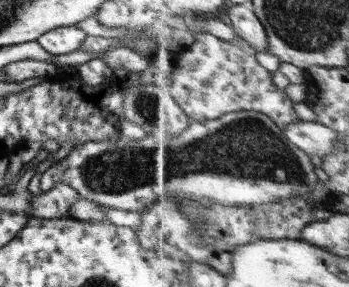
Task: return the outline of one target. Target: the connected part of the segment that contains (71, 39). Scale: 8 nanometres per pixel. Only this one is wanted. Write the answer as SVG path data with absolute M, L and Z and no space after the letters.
M62 26L47 31L36 41L52 55L66 55L78 50L86 36L77 26Z

